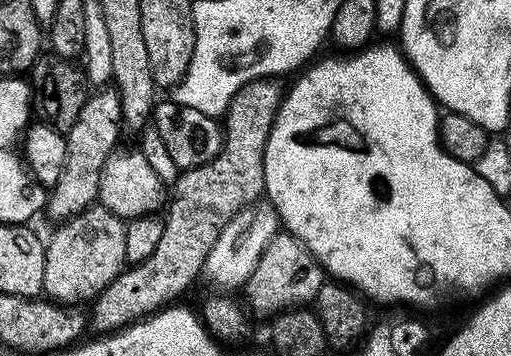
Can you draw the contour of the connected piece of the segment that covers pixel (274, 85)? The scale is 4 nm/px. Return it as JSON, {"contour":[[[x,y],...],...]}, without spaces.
{"contour":[[[276,78],[253,80],[232,100],[232,105],[222,117],[224,144],[212,161],[199,165],[196,168],[181,171],[176,177],[175,184],[170,188],[170,199],[166,204],[166,219],[162,230],[162,242],[158,242],[158,250],[150,254],[140,264],[131,265],[127,270],[117,274],[114,282],[105,292],[101,292],[91,305],[90,328],[96,334],[111,334],[119,329],[127,328],[160,311],[161,308],[171,305],[192,283],[201,279],[203,264],[211,247],[214,246],[223,227],[240,210],[250,206],[265,195],[264,190],[264,155],[266,142],[270,138],[270,130],[276,122],[276,115],[280,109],[280,101],[284,98],[285,89],[280,88],[281,81]]]}

